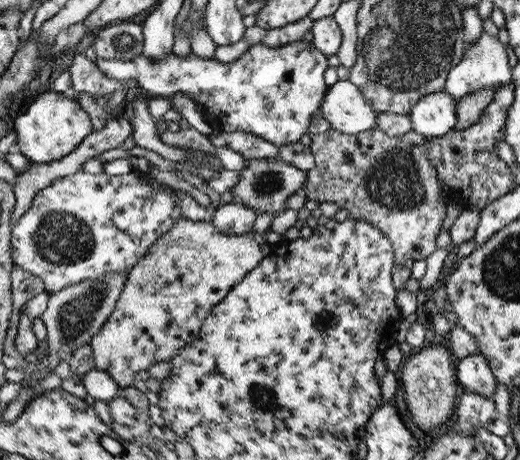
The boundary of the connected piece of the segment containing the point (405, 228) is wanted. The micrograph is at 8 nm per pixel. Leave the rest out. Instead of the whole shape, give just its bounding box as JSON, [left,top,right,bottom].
[304,128,445,289]

